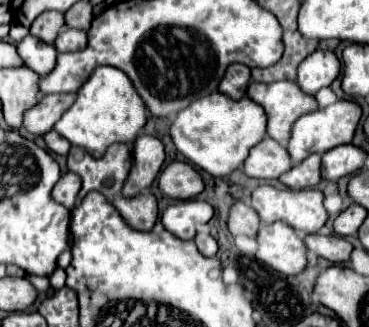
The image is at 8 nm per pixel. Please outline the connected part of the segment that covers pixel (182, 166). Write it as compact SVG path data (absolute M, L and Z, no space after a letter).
M172 162L162 170L158 186L164 196L170 196L174 200L188 200L204 190L204 180L190 164Z

